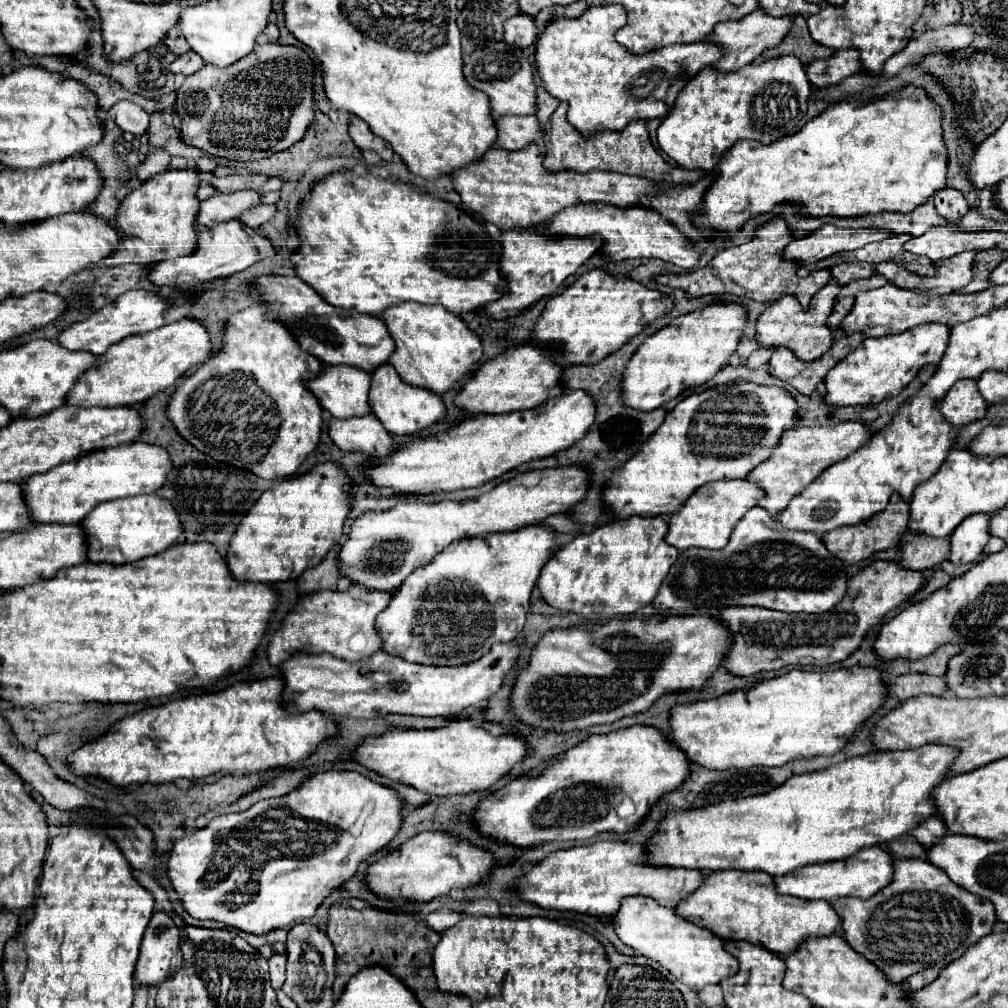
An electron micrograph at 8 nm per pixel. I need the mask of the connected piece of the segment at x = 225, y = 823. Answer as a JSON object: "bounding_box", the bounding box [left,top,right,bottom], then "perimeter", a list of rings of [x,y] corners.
{"bounding_box":[167,770,403,934],"perimeter":[[[331,770],[331,772],[315,774],[309,780],[305,780],[299,788],[295,788],[293,792],[289,792],[289,794],[285,794],[281,798],[261,800],[255,806],[251,806],[249,810],[239,812],[239,814],[217,816],[205,828],[201,828],[201,830],[193,832],[193,834],[187,834],[183,838],[177,838],[173,842],[171,852],[169,852],[167,876],[171,880],[171,888],[177,890],[177,894],[179,894],[183,910],[187,914],[191,914],[193,918],[219,920],[219,922],[225,922],[227,926],[233,926],[233,928],[249,932],[249,934],[267,934],[267,932],[271,932],[275,928],[283,928],[287,924],[297,924],[297,922],[305,922],[305,920],[313,918],[315,910],[319,908],[319,904],[335,888],[339,888],[345,880],[349,880],[355,874],[359,862],[363,862],[367,856],[379,852],[385,844],[389,844],[395,838],[395,834],[399,832],[399,826],[401,826],[401,820],[403,820],[401,812],[403,812],[403,802],[399,800],[399,794],[395,794],[395,790],[379,786],[379,784],[371,782],[369,778],[361,776],[359,772],[335,772],[335,770]]]}

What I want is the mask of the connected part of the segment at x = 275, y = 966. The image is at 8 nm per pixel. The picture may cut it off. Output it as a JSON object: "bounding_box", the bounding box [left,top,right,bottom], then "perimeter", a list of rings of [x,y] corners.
{"bounding_box":[269,954,287,990],"perimeter":[[[273,954],[273,956],[269,958],[271,986],[273,986],[275,990],[279,990],[279,988],[283,986],[283,982],[285,982],[285,962],[287,962],[285,954]]]}

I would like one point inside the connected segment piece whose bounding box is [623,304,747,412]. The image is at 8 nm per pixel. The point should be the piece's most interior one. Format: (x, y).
(690, 350)

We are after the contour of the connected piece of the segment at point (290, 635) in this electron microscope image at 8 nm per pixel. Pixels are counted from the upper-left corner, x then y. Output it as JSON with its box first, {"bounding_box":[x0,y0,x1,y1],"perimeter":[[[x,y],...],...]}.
{"bounding_box":[267,586,391,666],"perimeter":[[[349,586],[347,590],[317,590],[301,596],[299,604],[283,618],[281,628],[269,638],[267,656],[271,666],[285,662],[295,652],[327,652],[335,658],[357,662],[381,650],[381,640],[375,630],[375,618],[387,608],[391,594],[369,592],[363,586]]]}

